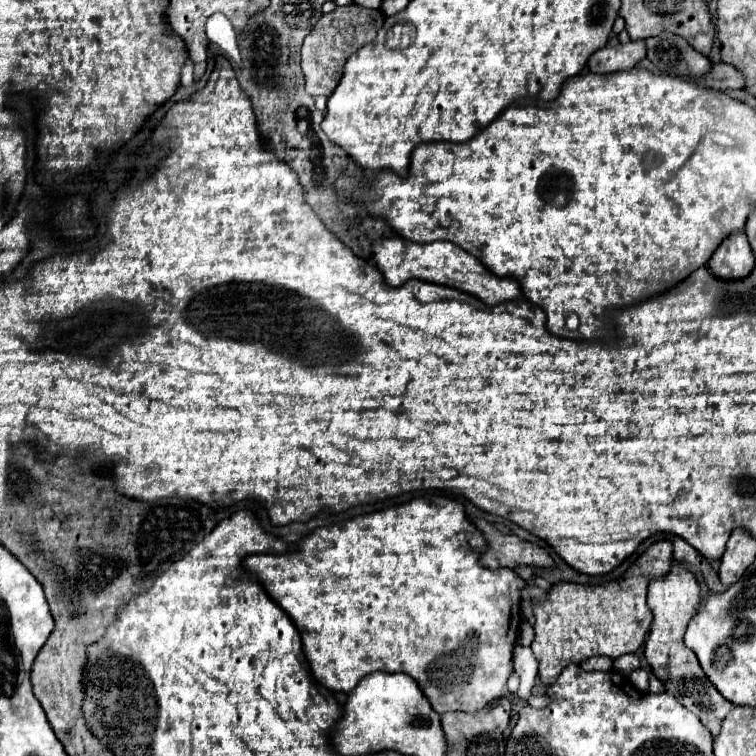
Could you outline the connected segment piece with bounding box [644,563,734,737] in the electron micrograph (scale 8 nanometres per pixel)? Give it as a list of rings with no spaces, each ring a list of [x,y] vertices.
[[[674,563],[672,571],[666,577],[654,579],[650,583],[648,605],[654,613],[654,621],[650,625],[650,635],[644,645],[645,660],[648,661],[652,673],[664,683],[666,693],[680,697],[680,703],[690,709],[702,721],[702,725],[706,725],[712,737],[716,737],[720,733],[722,721],[734,709],[734,705],[726,701],[708,681],[708,677],[702,673],[702,667],[698,665],[696,655],[682,641],[690,619],[700,609],[700,587],[696,577],[688,573],[682,563]]]

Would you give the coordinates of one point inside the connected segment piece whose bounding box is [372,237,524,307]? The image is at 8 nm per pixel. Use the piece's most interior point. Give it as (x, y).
(400, 260)

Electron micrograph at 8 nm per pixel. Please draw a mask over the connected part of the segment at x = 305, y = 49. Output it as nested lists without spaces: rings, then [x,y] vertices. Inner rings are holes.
[[[360,5],[336,7],[336,11],[326,13],[314,25],[312,33],[308,33],[302,45],[302,71],[306,77],[306,93],[310,93],[312,97],[318,97],[318,95],[330,97],[342,79],[344,63],[348,61],[348,57],[356,53],[362,45],[374,41],[382,25],[384,25],[382,11],[364,9]]]

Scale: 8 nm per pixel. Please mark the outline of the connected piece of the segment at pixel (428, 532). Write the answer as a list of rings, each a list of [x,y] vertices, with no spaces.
[[[420,497],[404,505],[388,507],[378,513],[368,513],[354,517],[346,521],[344,525],[332,525],[332,527],[320,527],[314,533],[310,533],[300,545],[298,551],[286,553],[286,555],[252,555],[244,561],[244,565],[256,573],[268,595],[290,615],[296,629],[300,631],[304,639],[304,655],[308,659],[308,665],[312,669],[312,675],[318,683],[332,691],[344,691],[350,693],[362,677],[376,673],[376,671],[388,671],[388,673],[406,673],[414,677],[420,685],[420,689],[426,693],[430,705],[436,713],[446,711],[466,711],[476,713],[478,709],[484,709],[488,703],[492,703],[498,697],[504,697],[506,681],[512,673],[512,649],[518,635],[518,613],[520,613],[520,591],[526,587],[526,581],[520,579],[510,569],[498,569],[492,571],[480,563],[480,555],[486,551],[486,539],[478,531],[478,527],[466,517],[466,509],[462,503],[450,499],[450,497],[438,497],[432,499]]]

